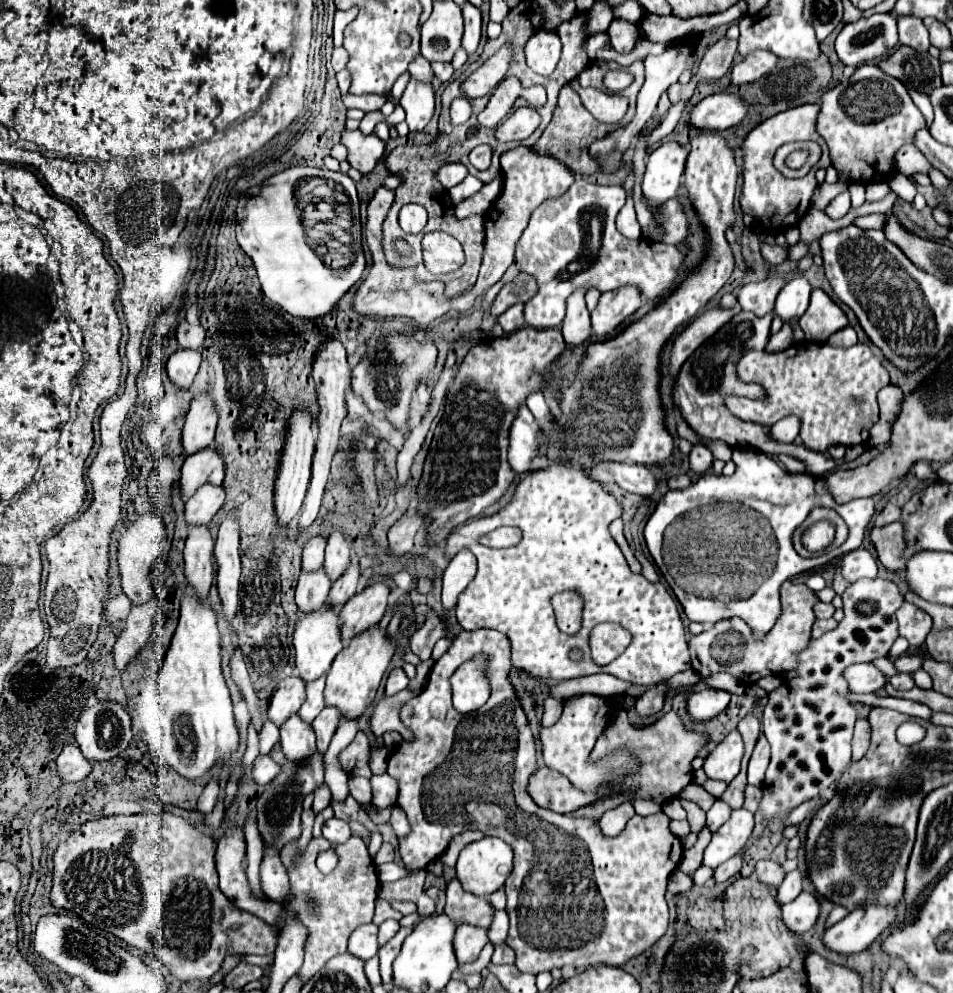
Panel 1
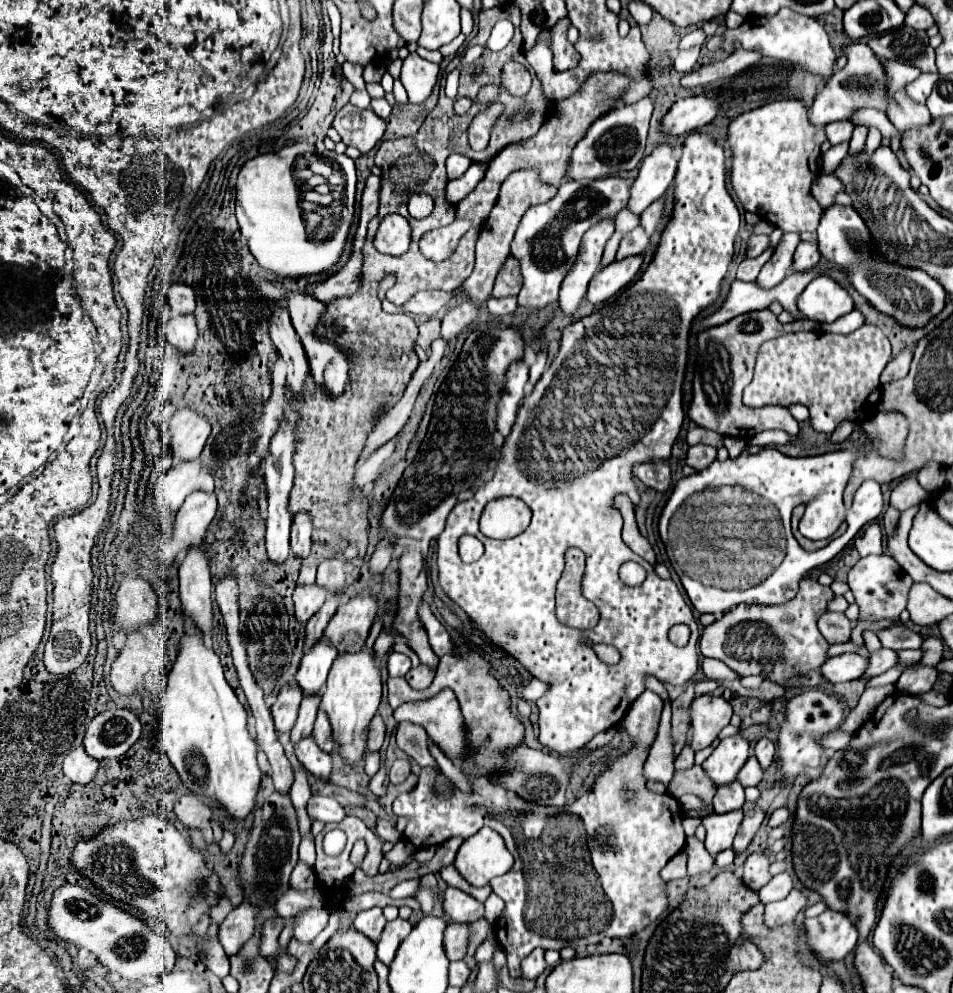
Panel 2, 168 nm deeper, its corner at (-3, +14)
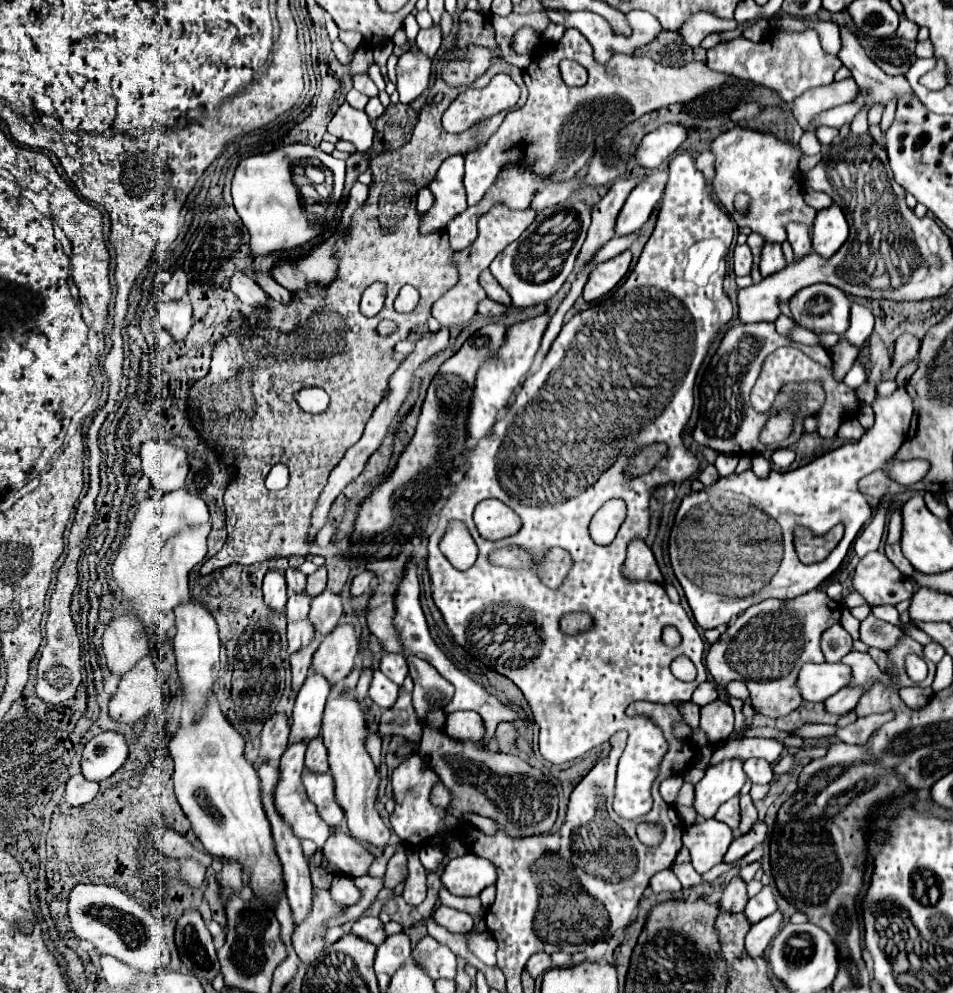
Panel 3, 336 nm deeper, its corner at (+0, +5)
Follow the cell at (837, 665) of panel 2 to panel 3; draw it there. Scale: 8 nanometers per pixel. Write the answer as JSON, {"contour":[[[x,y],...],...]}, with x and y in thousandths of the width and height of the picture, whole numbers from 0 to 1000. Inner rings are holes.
{"contour":[[[848,668],[842,672],[837,690],[846,706],[867,706],[894,686],[894,674],[886,668]]]}

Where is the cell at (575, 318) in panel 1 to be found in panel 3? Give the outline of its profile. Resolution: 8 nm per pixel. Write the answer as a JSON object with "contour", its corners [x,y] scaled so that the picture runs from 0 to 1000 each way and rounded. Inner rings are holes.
{"contour":[[[653,180],[653,182],[646,182],[640,192],[636,194],[636,198],[623,206],[621,210],[621,227],[617,231],[617,239],[607,255],[607,261],[604,261],[604,269],[613,269],[617,267],[625,253],[638,245],[642,239],[644,239],[644,225],[648,221],[648,215],[659,198],[659,194],[669,186],[669,180]]]}

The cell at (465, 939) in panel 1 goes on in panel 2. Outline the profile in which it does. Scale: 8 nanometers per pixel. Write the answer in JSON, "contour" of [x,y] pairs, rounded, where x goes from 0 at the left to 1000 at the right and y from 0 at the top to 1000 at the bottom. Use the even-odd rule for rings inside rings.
{"contour":[[[471,931],[469,933],[469,939],[465,941],[465,955],[473,969],[486,967],[486,963],[490,959],[490,943],[492,943],[490,931]]]}

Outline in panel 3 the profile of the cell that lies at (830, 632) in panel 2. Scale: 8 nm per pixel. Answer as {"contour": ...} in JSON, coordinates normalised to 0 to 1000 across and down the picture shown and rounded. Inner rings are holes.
{"contour":[[[877,627],[877,629],[873,629],[871,633],[867,633],[863,637],[860,650],[863,650],[867,666],[877,668],[877,666],[881,666],[886,660],[890,660],[894,656],[894,641],[881,627]]]}

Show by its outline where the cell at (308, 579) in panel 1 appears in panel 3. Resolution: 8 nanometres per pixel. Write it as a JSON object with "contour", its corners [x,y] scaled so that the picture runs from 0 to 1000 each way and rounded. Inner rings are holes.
{"contour":[[[313,623],[302,627],[302,658],[308,658],[311,654],[317,654],[323,650],[329,641],[329,629],[325,623]]]}

